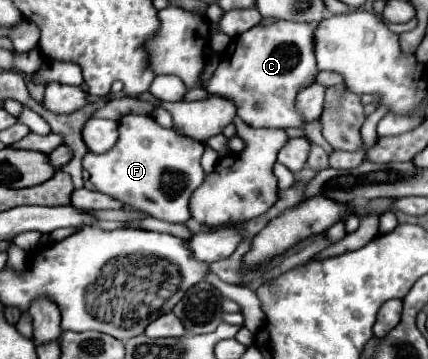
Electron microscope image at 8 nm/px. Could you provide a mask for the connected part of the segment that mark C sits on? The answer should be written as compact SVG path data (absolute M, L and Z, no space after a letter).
M287 20L275 22L271 26L253 26L235 38L235 56L231 40L229 48L225 50L225 58L221 58L207 84L207 92L233 100L239 118L249 126L303 126L303 120L295 110L295 94L315 82L315 28L317 24Z

